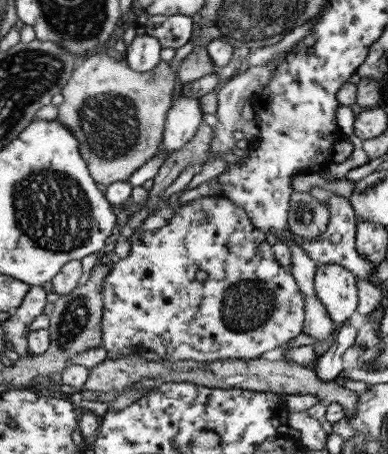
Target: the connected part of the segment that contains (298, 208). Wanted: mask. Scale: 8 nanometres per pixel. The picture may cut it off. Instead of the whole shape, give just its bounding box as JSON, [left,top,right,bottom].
[289,191,331,242]

